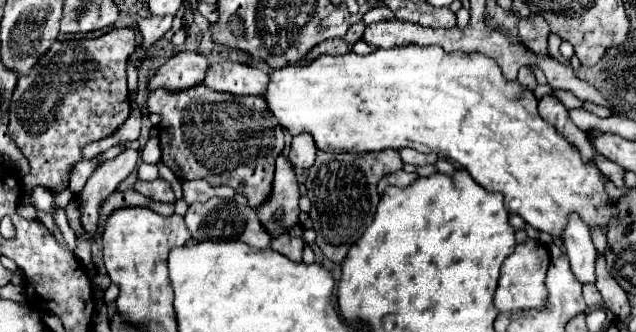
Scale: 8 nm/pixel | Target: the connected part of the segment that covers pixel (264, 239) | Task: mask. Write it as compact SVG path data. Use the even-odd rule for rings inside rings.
M209 199L207 203L191 203L185 215L185 223L191 231L191 237L197 241L243 241L255 249L267 249L271 243L271 235L263 229L257 213L247 207L239 205L231 199Z

